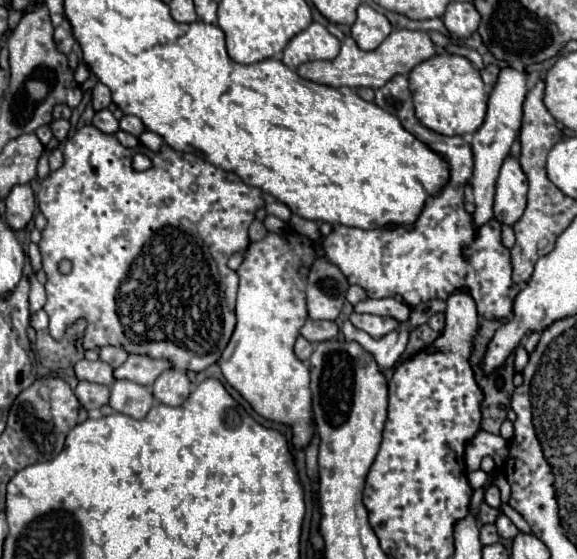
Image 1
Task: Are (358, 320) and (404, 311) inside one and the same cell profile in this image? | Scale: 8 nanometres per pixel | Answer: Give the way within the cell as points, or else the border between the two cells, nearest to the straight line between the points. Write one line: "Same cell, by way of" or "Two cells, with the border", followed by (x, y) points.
Two cells, with the border (354, 312), (396, 318), (396, 320), (398, 320), (399, 323)

